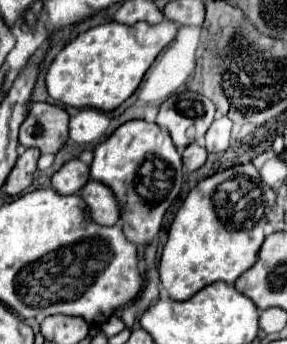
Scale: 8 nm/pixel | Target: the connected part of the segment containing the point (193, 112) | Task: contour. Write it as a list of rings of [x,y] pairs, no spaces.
[[[182,91],[168,97],[158,111],[156,123],[166,129],[178,151],[184,151],[190,143],[204,137],[206,129],[214,121],[214,103],[194,91]]]

